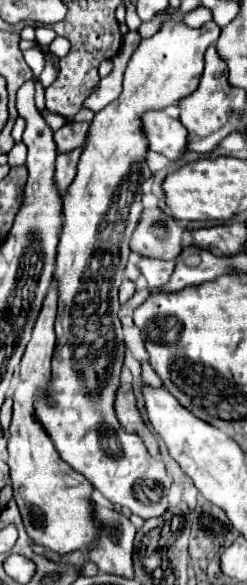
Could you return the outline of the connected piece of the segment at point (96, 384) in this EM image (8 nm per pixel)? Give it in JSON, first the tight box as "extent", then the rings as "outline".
{"extent":[34,19,218,519],"outline":[[[168,19],[160,25],[160,31],[156,35],[152,35],[150,39],[142,39],[138,49],[134,51],[134,55],[130,57],[128,61],[128,67],[126,67],[126,73],[124,73],[124,89],[122,89],[122,95],[118,97],[118,101],[114,101],[112,105],[108,105],[106,109],[102,109],[92,125],[90,125],[90,131],[88,131],[88,143],[84,147],[84,153],[80,157],[80,163],[78,163],[78,173],[72,181],[72,185],[68,187],[66,195],[64,195],[64,227],[62,227],[62,235],[60,235],[60,245],[58,245],[58,257],[56,257],[56,271],[54,271],[54,281],[56,281],[56,287],[58,287],[58,313],[56,313],[56,349],[54,349],[54,357],[52,357],[52,377],[50,377],[50,385],[48,389],[44,391],[44,397],[38,395],[36,401],[34,401],[34,415],[38,419],[38,423],[44,427],[44,431],[48,433],[48,437],[52,439],[52,443],[56,445],[60,457],[72,465],[74,471],[82,473],[106,499],[110,499],[112,503],[120,505],[120,507],[128,507],[134,515],[142,517],[142,519],[150,519],[150,517],[158,517],[166,511],[168,507],[168,491],[170,491],[170,477],[166,475],[166,469],[164,469],[164,463],[162,461],[156,461],[150,457],[144,441],[138,437],[138,435],[132,435],[128,433],[120,423],[118,423],[118,417],[116,417],[116,409],[114,409],[114,403],[116,403],[116,391],[120,387],[120,373],[122,373],[122,365],[124,365],[124,341],[122,341],[122,325],[120,325],[120,319],[118,319],[118,309],[120,309],[120,303],[118,303],[118,287],[122,283],[122,277],[124,277],[124,267],[128,263],[128,255],[130,255],[130,237],[132,233],[136,231],[138,227],[138,221],[140,221],[140,213],[142,213],[142,205],[140,205],[140,199],[142,199],[142,193],[146,191],[148,187],[148,181],[150,181],[150,171],[148,171],[148,165],[144,163],[144,153],[146,153],[146,139],[142,137],[142,129],[140,129],[140,117],[142,113],[150,111],[150,109],[164,109],[166,105],[176,105],[182,97],[190,95],[196,87],[198,87],[198,81],[200,81],[200,75],[202,75],[202,69],[204,69],[204,51],[210,43],[214,43],[218,39],[218,25],[216,23],[204,23],[202,27],[194,29],[194,27],[188,27],[186,23],[182,21],[174,21],[174,19]]]}

